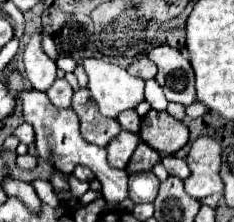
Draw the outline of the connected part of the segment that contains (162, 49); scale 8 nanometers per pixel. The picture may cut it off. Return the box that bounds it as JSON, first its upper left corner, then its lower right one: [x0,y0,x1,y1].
[147,44,197,106]

